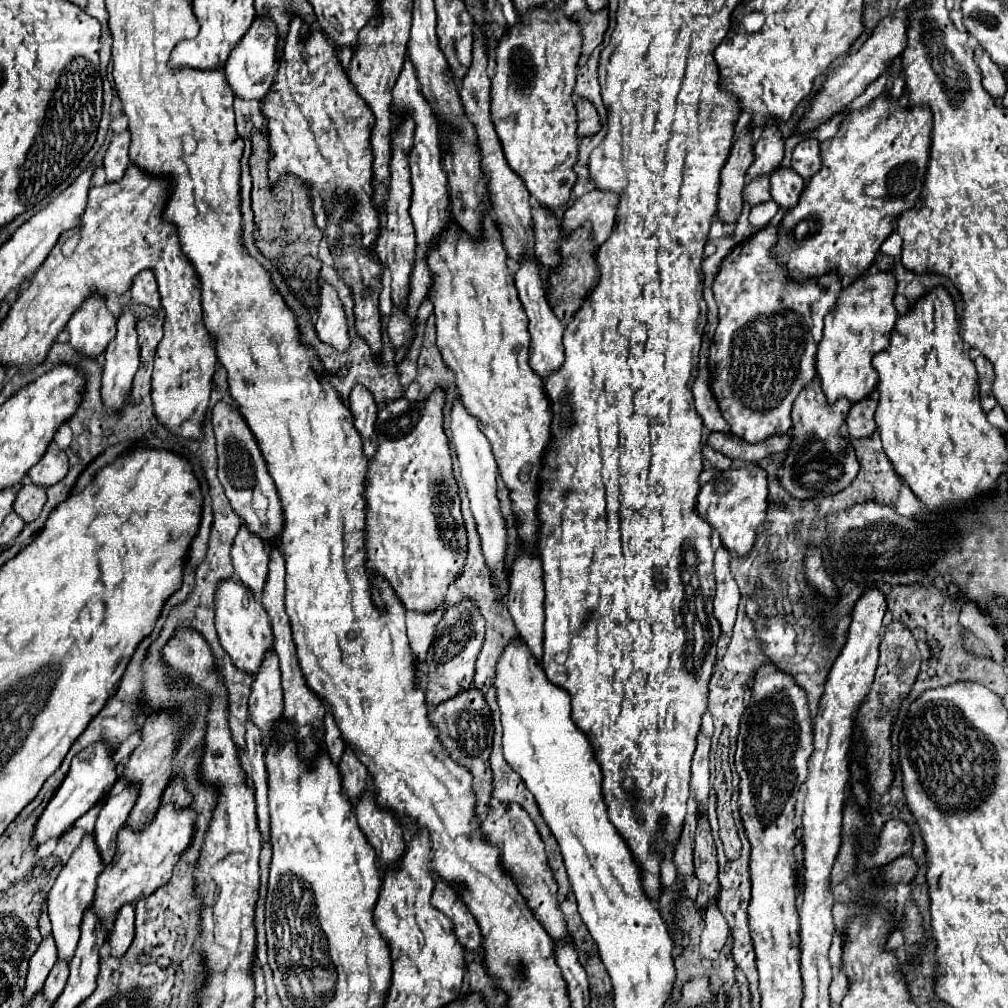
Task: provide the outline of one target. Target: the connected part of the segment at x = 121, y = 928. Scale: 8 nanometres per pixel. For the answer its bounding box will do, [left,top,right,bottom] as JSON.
[108,904,134,956]

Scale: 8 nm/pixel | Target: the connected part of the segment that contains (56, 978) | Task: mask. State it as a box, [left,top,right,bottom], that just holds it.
[42,958,68,1002]

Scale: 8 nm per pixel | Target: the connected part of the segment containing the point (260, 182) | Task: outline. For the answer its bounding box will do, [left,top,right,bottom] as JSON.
[248,132,322,310]

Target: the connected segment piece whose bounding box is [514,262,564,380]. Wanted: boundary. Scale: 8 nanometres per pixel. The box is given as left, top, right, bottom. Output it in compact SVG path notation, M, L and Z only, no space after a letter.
M520 262L520 270L514 276L514 284L520 296L520 302L524 306L524 312L528 316L528 332L530 332L530 366L532 370L546 380L552 372L560 370L560 366L564 364L564 348L562 348L562 334L564 334L564 324L556 318L556 314L552 312L552 308L546 302L544 290L542 290L542 282L538 276L536 266L532 266L532 262Z

